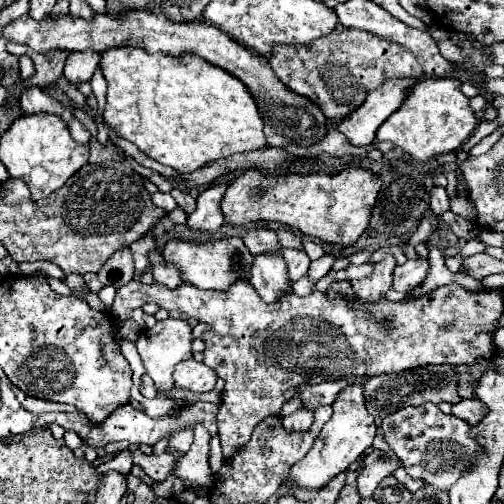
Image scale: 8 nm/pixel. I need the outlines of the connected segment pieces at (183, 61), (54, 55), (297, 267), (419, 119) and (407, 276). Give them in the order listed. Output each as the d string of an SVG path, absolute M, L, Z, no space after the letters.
M113 48L113 50L107 50L103 52L101 56L101 68L103 68L103 76L107 80L107 108L103 110L103 120L107 126L115 128L117 134L129 142L133 142L143 154L147 154L149 158L165 164L165 166L171 166L175 168L179 174L189 174L189 172L195 172L199 170L201 166L205 166L207 162L213 162L213 160L221 160L221 158L229 158L231 154L237 154L237 152L253 152L253 150L261 150L267 146L267 140L265 140L265 134L263 134L263 118L259 114L259 106L255 102L255 98L251 96L249 88L239 80L239 78L233 78L229 72L225 72L223 68L219 66L213 66L209 64L207 60L199 58L199 56L183 56L183 58L173 58L169 54L163 54L163 52L157 52L157 54L149 54L147 50L143 48Z
M53 50L45 56L45 60L33 60L35 64L35 76L29 80L23 80L23 88L27 86L49 86L63 74L63 64L71 52L69 50Z
M285 250L285 252L283 252L283 258L285 258L285 262L287 262L289 278L291 278L293 282L307 274L311 260L309 260L309 256L307 256L303 250Z
M423 78L409 88L405 102L379 130L381 142L391 142L415 160L429 162L433 156L455 152L473 134L477 124L469 108L469 98L461 92L461 82L453 78Z
M417 258L407 260L403 266L395 266L393 270L393 290L407 292L423 284L427 272L429 272L429 258Z

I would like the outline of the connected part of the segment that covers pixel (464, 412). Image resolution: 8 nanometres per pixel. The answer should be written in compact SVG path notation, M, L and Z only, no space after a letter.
M469 398L469 400L461 400L459 404L453 406L451 414L455 414L457 418L467 420L469 424L477 424L485 418L485 414L489 412L489 408L479 400L479 398Z

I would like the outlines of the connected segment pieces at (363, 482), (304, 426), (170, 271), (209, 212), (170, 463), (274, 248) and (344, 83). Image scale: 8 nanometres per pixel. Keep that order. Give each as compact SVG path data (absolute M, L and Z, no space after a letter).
M383 456L379 462L371 464L371 466L363 466L359 476L357 476L357 490L359 490L359 496L365 500L365 498L371 498L377 484L389 476L393 470L397 470L399 464L393 462L389 456Z
M297 410L293 412L291 416L285 416L283 418L283 428L287 434L293 434L293 432L307 432L313 424L313 412L311 410Z
M151 250L151 252L147 254L147 258L149 258L151 266L153 266L153 278L155 278L155 282L159 282L159 284L163 284L163 286L167 286L167 288L177 288L177 286L183 282L183 280L179 278L177 268L171 266L171 264L167 264L167 262L163 260L161 252Z
M213 184L211 188L205 188L199 198L197 198L197 208L195 212L191 212L187 216L187 226L191 230L199 230L199 232L209 232L215 234L221 226L223 226L223 216L221 216L221 208L219 202L225 194L227 184Z
M139 450L133 452L133 464L139 464L153 480L165 480L173 474L173 468L175 468L175 462L177 458L171 456L169 452L161 454L161 456L147 456Z
M267 228L247 232L245 242L247 242L247 248L253 254L275 254L275 252L281 254L283 252L283 248L279 244L279 238L277 238L277 232L267 230Z
M337 24L333 34L323 36L309 48L273 48L269 64L275 76L287 88L313 100L329 120L341 120L349 116L353 108L363 104L371 90L379 88L387 80L423 78L421 66L407 48L401 48L389 40L381 40L365 30L345 28L343 24Z

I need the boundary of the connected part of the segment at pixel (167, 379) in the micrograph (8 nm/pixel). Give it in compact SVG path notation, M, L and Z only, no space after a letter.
M167 318L163 322L157 322L153 328L149 330L143 330L139 334L139 340L135 342L137 346L137 352L145 364L145 372L151 376L151 380L155 382L155 388L157 390L171 390L173 388L173 368L175 364L183 362L183 360L189 360L193 354L191 354L191 326L187 324L187 320L173 320L173 318Z

